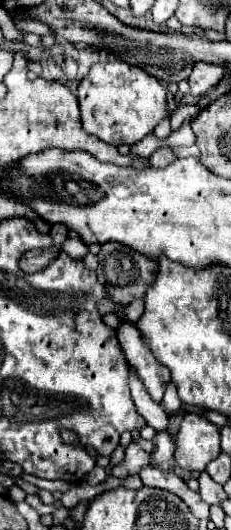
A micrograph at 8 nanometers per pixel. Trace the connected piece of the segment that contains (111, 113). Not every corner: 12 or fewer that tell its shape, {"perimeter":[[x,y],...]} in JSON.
{"perimeter":[[99,62],[77,86],[81,122],[135,144],[169,114],[159,80]]}

